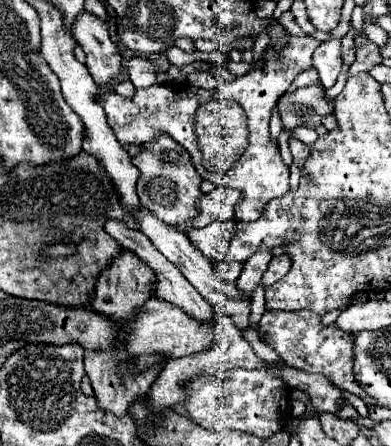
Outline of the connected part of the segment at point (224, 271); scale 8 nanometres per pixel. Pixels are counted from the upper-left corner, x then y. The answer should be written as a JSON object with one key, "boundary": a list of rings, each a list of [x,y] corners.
{"boundary":[[[221,261],[219,265],[215,265],[215,273],[227,281],[227,283],[235,283],[237,277],[241,275],[243,263],[235,263],[235,261]]]}

